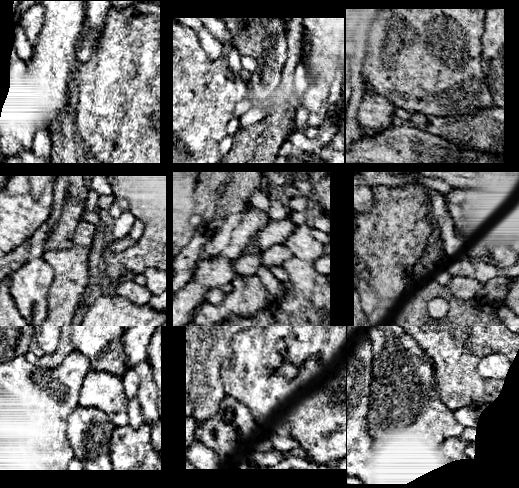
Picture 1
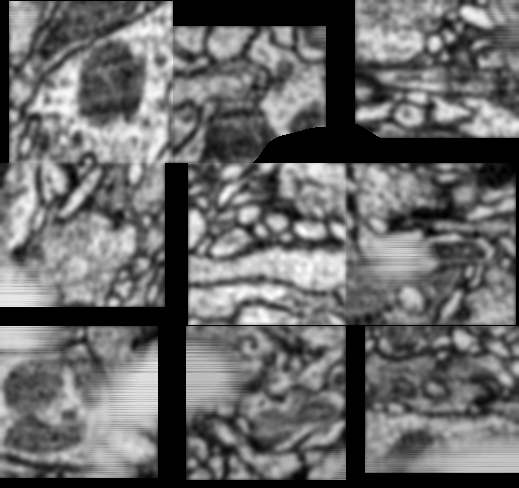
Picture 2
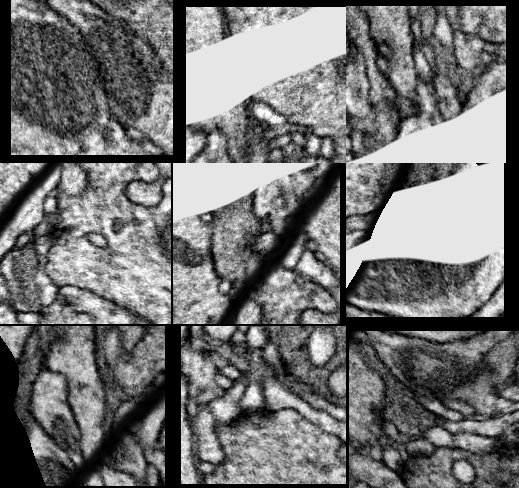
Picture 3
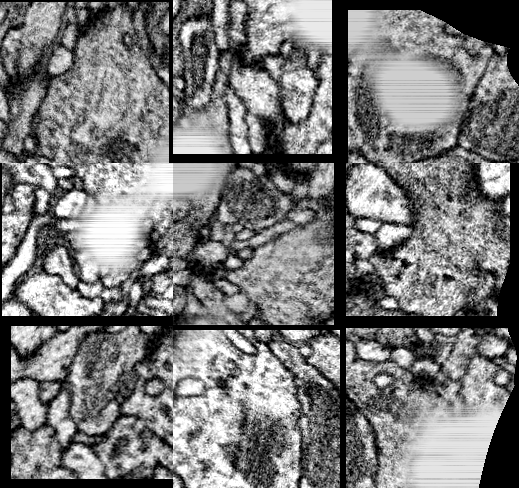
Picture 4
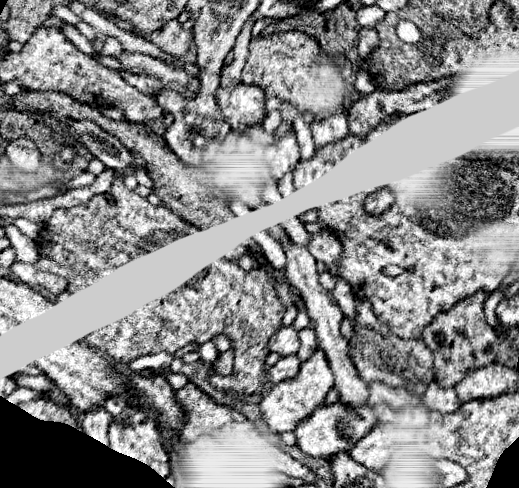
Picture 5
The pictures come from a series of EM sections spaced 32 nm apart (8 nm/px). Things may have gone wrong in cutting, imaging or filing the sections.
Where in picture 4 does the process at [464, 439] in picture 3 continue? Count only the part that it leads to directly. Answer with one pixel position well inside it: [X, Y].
[421, 367]

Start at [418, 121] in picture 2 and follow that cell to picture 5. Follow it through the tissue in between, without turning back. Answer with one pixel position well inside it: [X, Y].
[97, 425]

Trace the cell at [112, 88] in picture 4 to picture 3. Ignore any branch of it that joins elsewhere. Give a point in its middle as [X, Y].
[327, 72]

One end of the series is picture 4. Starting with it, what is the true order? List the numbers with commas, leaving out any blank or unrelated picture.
4, 2, 1, 5, 3

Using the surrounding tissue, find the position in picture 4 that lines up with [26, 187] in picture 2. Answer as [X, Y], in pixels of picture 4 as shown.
[391, 210]

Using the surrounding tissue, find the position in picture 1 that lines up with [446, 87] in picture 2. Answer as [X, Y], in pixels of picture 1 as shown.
[61, 186]

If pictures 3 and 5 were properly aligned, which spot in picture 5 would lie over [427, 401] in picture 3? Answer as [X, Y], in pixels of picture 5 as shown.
[328, 0]

